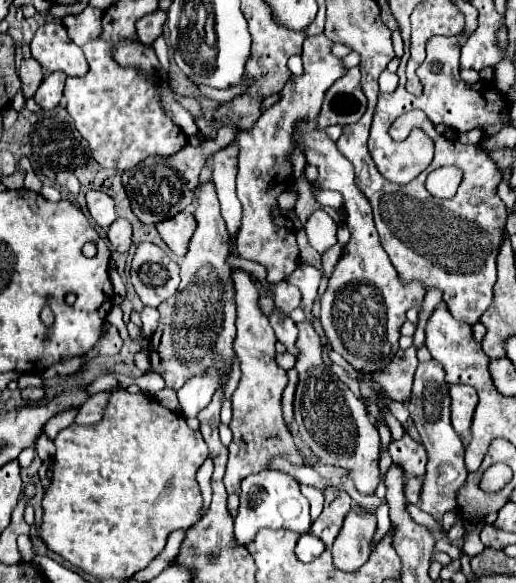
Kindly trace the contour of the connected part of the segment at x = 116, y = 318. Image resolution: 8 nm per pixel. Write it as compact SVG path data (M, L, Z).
M113 305L111 313L107 315L107 321L109 321L111 325L117 325L117 327L119 327L119 331L121 331L121 337L123 337L123 339L127 339L127 329L125 329L125 323L123 323L123 313L121 313L119 305Z

